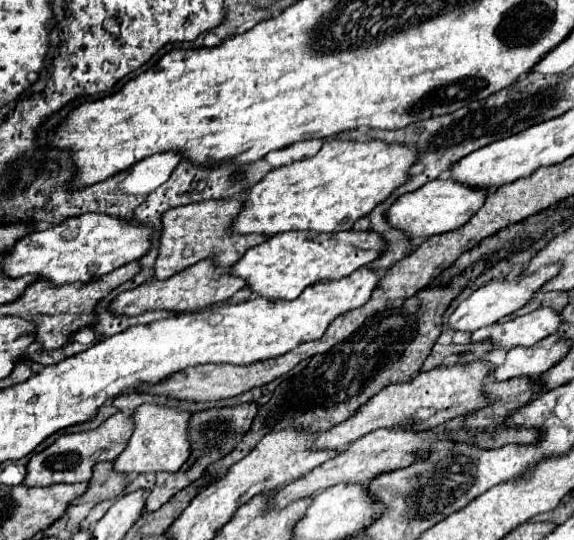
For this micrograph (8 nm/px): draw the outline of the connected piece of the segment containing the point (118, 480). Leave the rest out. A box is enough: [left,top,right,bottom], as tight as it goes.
[75,462,129,504]

